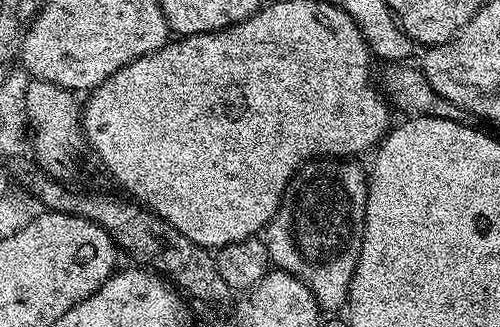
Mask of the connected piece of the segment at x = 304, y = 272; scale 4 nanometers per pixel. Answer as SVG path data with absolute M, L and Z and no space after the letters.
M313 158L293 176L284 197L280 199L274 218L270 218L262 233L268 248L268 259L279 271L289 272L304 280L319 302L321 309L345 307L350 282L358 266L358 254L362 250L366 198L369 173L352 158Z

